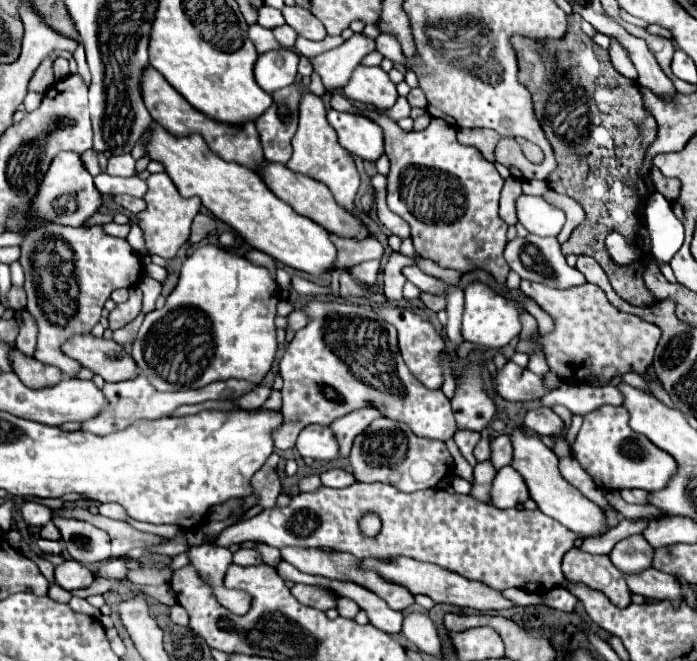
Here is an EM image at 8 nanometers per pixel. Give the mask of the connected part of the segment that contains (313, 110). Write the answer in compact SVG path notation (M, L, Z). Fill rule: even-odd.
M304 77L300 83L296 83L300 89L300 105L298 105L298 131L292 137L292 157L286 163L288 169L292 169L294 173L302 173L308 175L316 181L322 181L328 185L328 189L332 191L334 199L338 201L338 205L342 205L344 209L354 213L354 195L358 191L360 185L360 177L354 165L354 159L348 151L344 151L342 145L338 145L336 141L336 131L330 127L330 123L326 121L326 107L322 103L322 99L314 93L308 93L308 85L310 79Z

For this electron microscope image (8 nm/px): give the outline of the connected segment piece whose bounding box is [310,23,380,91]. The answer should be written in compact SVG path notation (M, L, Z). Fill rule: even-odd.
M378 23L368 24L365 26L363 33L354 33L340 47L330 49L330 51L310 59L314 69L322 77L322 83L324 83L326 91L342 89L348 83L354 67L360 65L362 57L376 49L376 41L374 39L379 34Z

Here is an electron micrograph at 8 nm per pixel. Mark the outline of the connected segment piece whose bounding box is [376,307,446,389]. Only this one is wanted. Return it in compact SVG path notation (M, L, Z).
M382 307L376 309L388 323L392 323L398 329L398 345L400 345L400 353L408 365L408 369L414 373L414 377L424 383L428 389L440 389L442 385L442 369L438 365L438 355L440 351L446 347L446 343L442 341L442 337L434 331L432 323L418 317L412 311L406 309L392 309L392 307Z

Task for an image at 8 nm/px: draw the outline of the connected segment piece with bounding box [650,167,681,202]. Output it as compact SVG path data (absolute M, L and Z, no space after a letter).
M656 167L650 169L650 177L652 177L652 183L654 183L654 187L656 187L658 193L662 193L670 202L676 201L681 190L680 179L668 179Z

